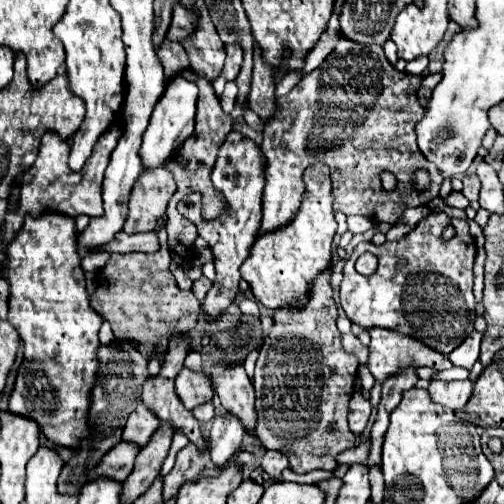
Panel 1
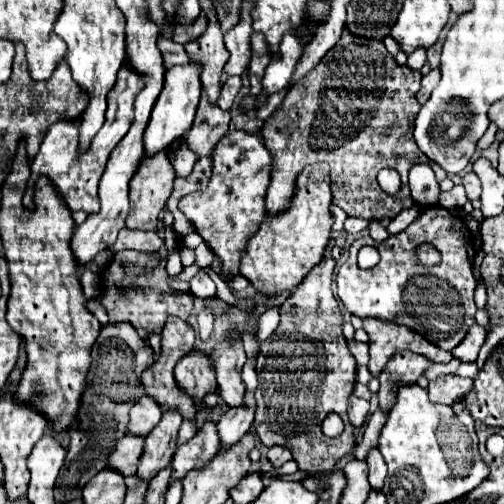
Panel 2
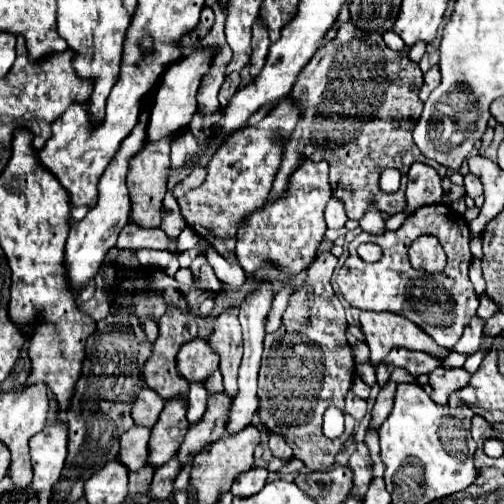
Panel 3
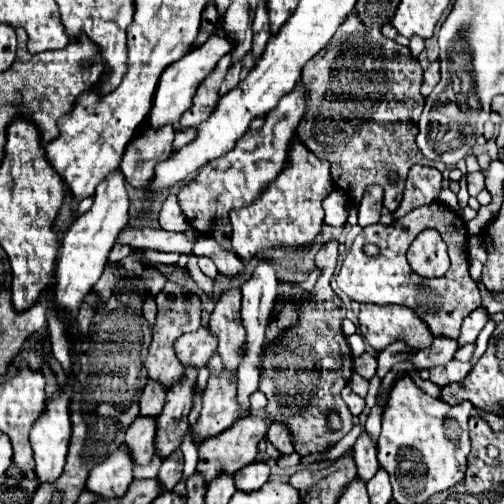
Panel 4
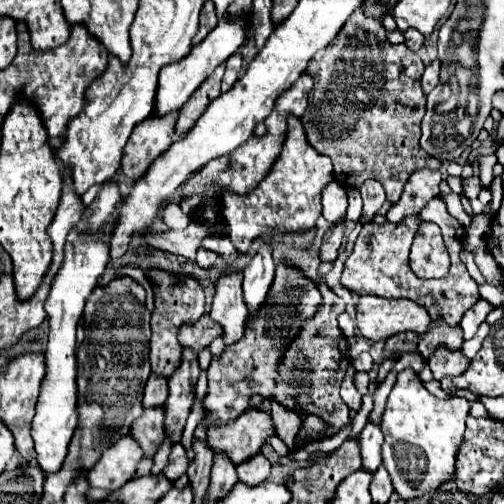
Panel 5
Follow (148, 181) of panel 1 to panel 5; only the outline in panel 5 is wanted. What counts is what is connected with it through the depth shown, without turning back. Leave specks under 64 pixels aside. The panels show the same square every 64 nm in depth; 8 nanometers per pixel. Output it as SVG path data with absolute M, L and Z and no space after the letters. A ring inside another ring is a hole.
M172 112L164 118L150 116L144 122L136 124L122 156L122 172L132 182L140 180L150 164L172 146L176 118L178 112Z

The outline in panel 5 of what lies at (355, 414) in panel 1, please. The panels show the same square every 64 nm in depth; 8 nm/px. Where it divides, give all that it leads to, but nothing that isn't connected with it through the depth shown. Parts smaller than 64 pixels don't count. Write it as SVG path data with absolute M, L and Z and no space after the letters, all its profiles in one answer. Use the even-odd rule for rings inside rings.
M350 366L348 372L346 372L346 378L342 382L342 400L348 404L348 408L352 412L358 412L360 406L362 406L362 394L356 390L356 386L352 382L352 376L354 376L354 368Z

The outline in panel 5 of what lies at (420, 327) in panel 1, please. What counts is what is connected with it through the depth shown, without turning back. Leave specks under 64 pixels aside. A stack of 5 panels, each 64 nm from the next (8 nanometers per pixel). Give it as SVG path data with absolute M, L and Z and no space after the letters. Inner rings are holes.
M442 198L430 200L428 206L424 206L424 210L420 212L420 216L408 216L404 222L398 222L398 224L392 224L392 222L364 224L362 232L354 244L352 254L346 258L340 284L360 296L372 294L372 296L382 296L382 298L414 300L416 304L420 304L428 310L432 320L442 318L442 320L448 320L448 324L458 326L464 312L468 312L476 304L476 300L480 300L478 284L474 282L474 278L468 274L464 262L460 260L460 252L464 250L464 246L462 246L464 232L466 232L464 226L448 214ZM424 222L434 222L436 226L440 226L446 248L452 258L450 272L440 280L422 280L410 270L410 264L408 264L408 252L410 252L412 238L418 232L418 226Z

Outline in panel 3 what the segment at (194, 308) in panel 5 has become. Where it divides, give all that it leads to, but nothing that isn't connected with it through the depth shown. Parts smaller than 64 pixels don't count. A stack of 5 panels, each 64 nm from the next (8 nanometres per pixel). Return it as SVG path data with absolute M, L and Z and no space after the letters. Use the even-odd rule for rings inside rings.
M166 292L164 294L164 300L170 304L168 312L158 320L158 326L160 326L160 334L158 334L158 340L154 342L154 350L152 350L152 356L150 360L144 364L144 384L152 390L156 390L160 394L160 398L164 398L166 402L180 396L184 400L188 400L188 382L184 378L180 378L176 374L176 352L180 350L180 344L184 344L184 340L192 340L196 338L196 332L198 332L198 324L196 324L196 316L192 316L190 312L180 312L176 308L176 302L172 300L174 292Z

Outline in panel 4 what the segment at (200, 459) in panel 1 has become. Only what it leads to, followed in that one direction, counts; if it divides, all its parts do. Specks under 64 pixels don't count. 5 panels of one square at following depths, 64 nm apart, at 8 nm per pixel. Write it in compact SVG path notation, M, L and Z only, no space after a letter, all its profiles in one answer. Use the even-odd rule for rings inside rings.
M222 370L220 376L212 376L202 396L202 412L192 424L192 440L206 440L228 430L238 416L236 404L236 376Z

